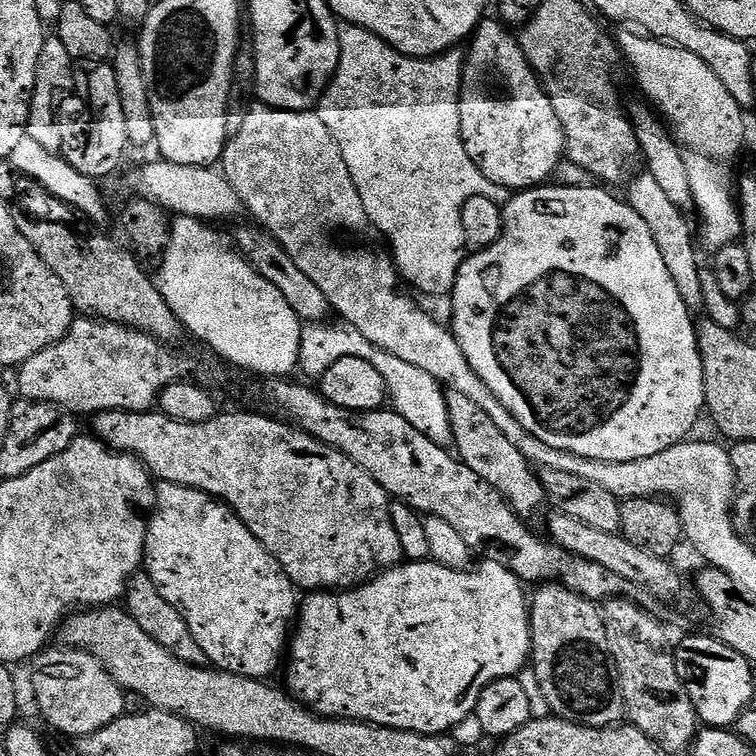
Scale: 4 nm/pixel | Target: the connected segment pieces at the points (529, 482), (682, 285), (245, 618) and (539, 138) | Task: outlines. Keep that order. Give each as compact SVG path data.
M449 391L446 395L446 410L450 414L450 430L454 452L459 459L464 461L478 478L490 482L498 494L502 494L505 502L512 507L517 516L529 518L540 507L545 507L546 497L544 494L544 483L540 480L537 469L506 439L506 434L494 426L490 414L482 410L482 406L471 398L458 392Z
M647 174L637 175L635 179L627 185L626 202L650 226L650 234L654 234L654 243L658 245L658 250L662 253L662 258L666 261L666 270L670 270L670 278L674 278L674 286L678 286L678 294L682 294L682 302L686 302L688 311L693 314L703 313L704 298L702 296L702 265L700 256L696 253L698 240L694 235L694 228L688 225L689 217L670 202L670 198L661 188L654 178Z
M161 483L156 490L156 507L151 511L147 525L148 537L144 547L144 558L148 577L158 586L158 594L162 594L162 598L166 598L166 602L170 602L170 606L177 608L182 614L182 618L186 618L186 626L190 626L190 634L194 634L194 642L198 642L198 646L202 646L205 661L222 672L233 672L255 680L267 681L279 668L281 671L282 661L285 659L286 649L290 643L290 629L298 615L298 596L296 600L298 589L289 576L284 573L279 562L264 549L262 542L258 542L258 538L254 538L254 534L250 534L250 530L246 530L246 526L236 517L235 512L221 500L217 500L214 496L208 496L204 492L187 488L181 484Z
M499 19L481 20L467 45L464 78L460 82L460 125L464 152L470 154L481 176L506 190L541 187L553 179L556 167L565 159L562 122L558 120L539 76L530 66L519 39Z

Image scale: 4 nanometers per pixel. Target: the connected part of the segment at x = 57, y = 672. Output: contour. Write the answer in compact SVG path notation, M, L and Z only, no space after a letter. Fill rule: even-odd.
M59 647L53 652L41 652L34 660L36 669L32 672L32 692L45 722L64 736L79 738L94 734L102 730L102 726L110 726L110 722L125 715L125 689L105 670L102 662L81 648Z

